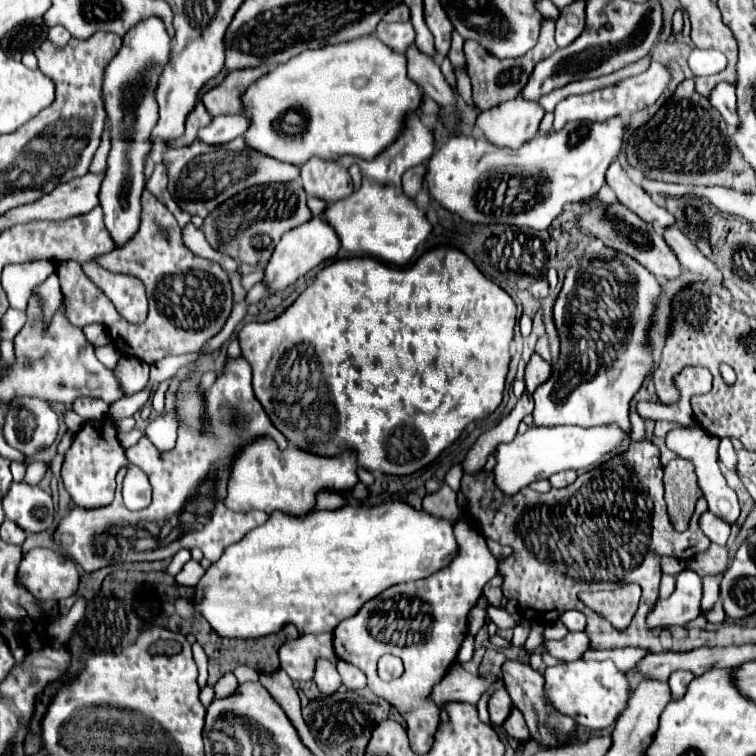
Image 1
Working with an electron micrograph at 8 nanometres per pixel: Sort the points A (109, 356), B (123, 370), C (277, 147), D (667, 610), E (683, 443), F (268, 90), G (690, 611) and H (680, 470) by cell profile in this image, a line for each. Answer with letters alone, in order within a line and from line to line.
A
B
C F
D G
E
H

